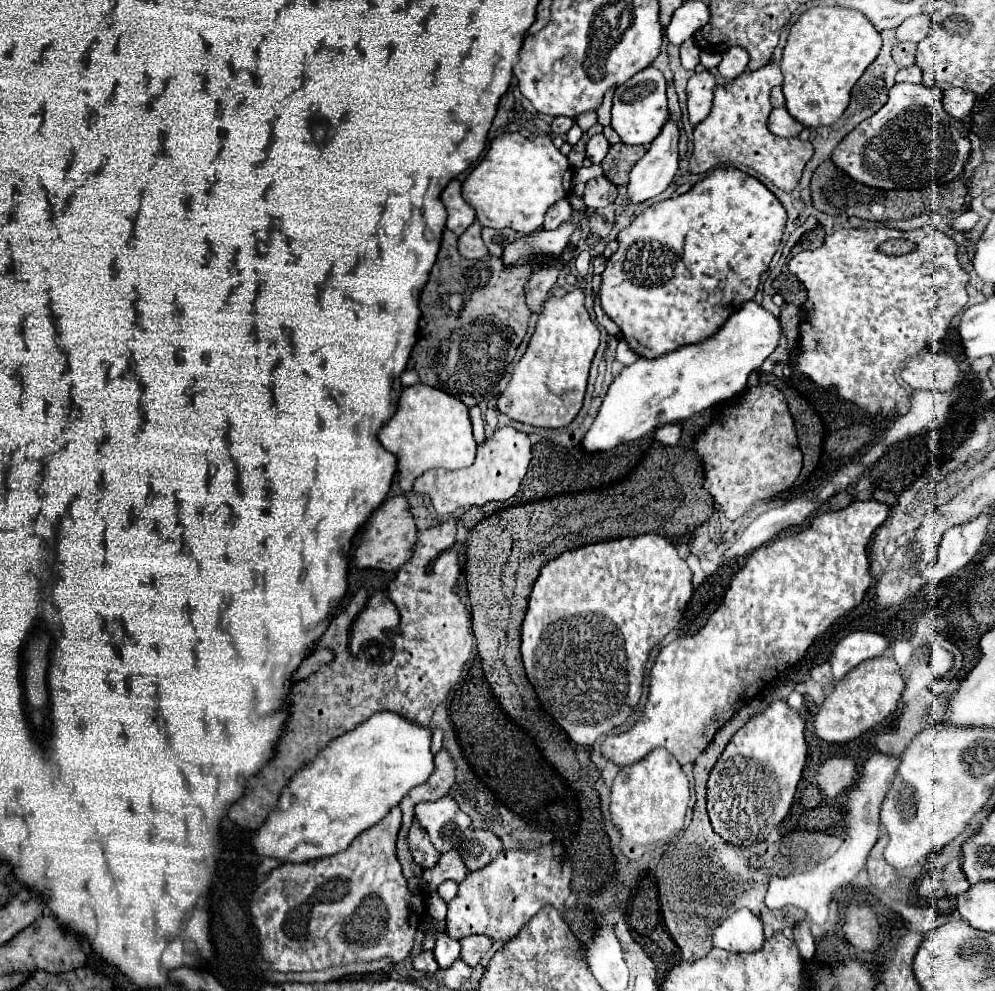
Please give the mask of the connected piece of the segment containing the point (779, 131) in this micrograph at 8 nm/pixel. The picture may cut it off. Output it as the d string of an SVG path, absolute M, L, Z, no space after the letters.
M785 107L773 109L769 117L769 131L779 137L797 137L803 131L803 125L795 121Z

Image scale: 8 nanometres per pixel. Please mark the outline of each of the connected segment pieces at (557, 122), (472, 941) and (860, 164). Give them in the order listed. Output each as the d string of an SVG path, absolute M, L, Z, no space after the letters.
M555 117L551 121L551 131L557 135L565 135L573 123L575 123L575 119L571 119L571 117Z
M471 935L471 937L461 939L459 943L461 943L461 959L469 963L471 967L475 967L479 959L491 949L493 939L487 939L485 935Z
M895 83L889 91L889 101L869 119L859 123L833 151L833 163L855 181L877 189L923 189L929 185L943 185L957 179L965 163L969 161L971 141L963 129L963 123L949 117L941 103L941 89L925 83L909 85Z

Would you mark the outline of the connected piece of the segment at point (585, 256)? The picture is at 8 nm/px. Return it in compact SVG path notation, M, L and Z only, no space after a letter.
M581 251L575 259L575 269L579 271L579 277L587 277L587 271L589 271L589 261L591 261L591 255L587 251Z

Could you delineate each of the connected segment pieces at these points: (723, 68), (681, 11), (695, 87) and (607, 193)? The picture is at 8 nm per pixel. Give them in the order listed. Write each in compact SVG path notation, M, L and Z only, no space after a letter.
M731 47L729 51L723 53L723 59L717 69L725 79L735 79L741 71L747 69L747 61L749 61L749 55L745 49Z
M701 1L683 3L673 13L673 19L671 19L669 27L665 29L665 35L667 35L669 43L679 47L685 39L693 37L693 31L701 29L707 21L709 21L709 7L705 3L701 3Z
M709 71L695 73L687 83L687 107L689 107L689 121L693 125L701 123L713 103L713 91L715 91L715 77Z
M597 177L597 179L591 179L587 185L585 185L585 191L583 191L583 201L589 209L599 209L599 207L607 207L611 205L613 201L617 199L617 187L605 177Z

